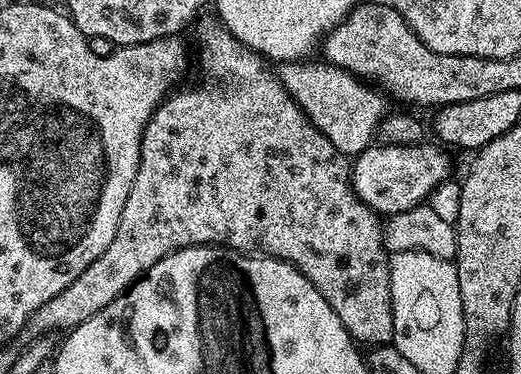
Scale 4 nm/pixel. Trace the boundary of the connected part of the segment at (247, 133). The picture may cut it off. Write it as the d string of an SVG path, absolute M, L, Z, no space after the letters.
M214 18L204 21L198 40L206 51L206 88L200 89L199 92L186 92L179 100L167 99L155 112L142 135L140 166L136 170L135 180L132 181L132 190L128 190L128 202L124 202L124 214L120 214L120 226L116 226L116 234L112 242L108 242L108 250L104 250L104 254L100 254L100 258L96 258L96 262L92 262L92 266L88 266L88 270L84 270L84 274L80 274L80 278L72 282L72 286L64 286L64 290L60 290L56 298L52 298L44 306L40 306L40 310L31 314L30 321L26 323L24 329L26 340L31 342L39 337L45 337L57 328L69 330L80 322L92 318L100 310L104 310L104 306L108 306L116 297L121 296L139 276L143 276L152 266L156 266L156 262L177 252L179 248L221 246L235 252L265 254L273 256L276 260L288 261L296 270L300 270L300 274L304 274L304 278L308 278L308 282L312 282L312 286L316 286L316 290L320 290L320 294L324 294L324 302L328 302L328 306L336 310L336 318L344 322L348 334L354 341L362 346L390 344L394 339L390 256L382 244L379 213L373 212L368 205L360 202L360 198L354 193L354 187L350 185L351 161L343 152L336 150L336 146L332 146L332 142L328 142L328 138L324 138L324 134L320 134L316 126L312 126L312 122L302 113L298 103L290 97L277 75L271 69L270 72L266 69L267 61L248 46L241 44L221 22Z

